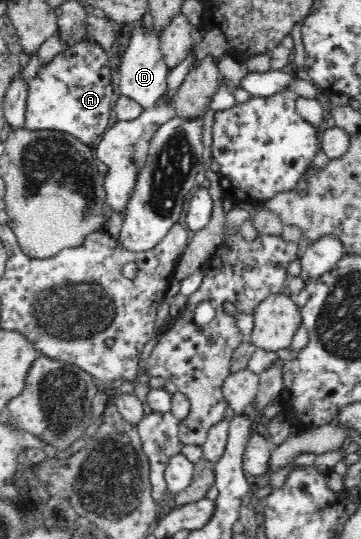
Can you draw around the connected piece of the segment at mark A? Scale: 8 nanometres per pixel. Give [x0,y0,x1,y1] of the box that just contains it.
[23,39,112,148]

